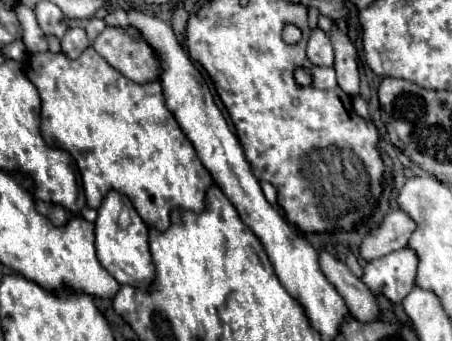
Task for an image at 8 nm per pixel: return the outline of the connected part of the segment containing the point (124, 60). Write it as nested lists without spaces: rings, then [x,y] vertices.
[[[106,26],[92,42],[92,48],[110,66],[116,66],[116,70],[138,84],[160,78],[160,66],[152,48],[144,40],[138,40],[132,28]]]

